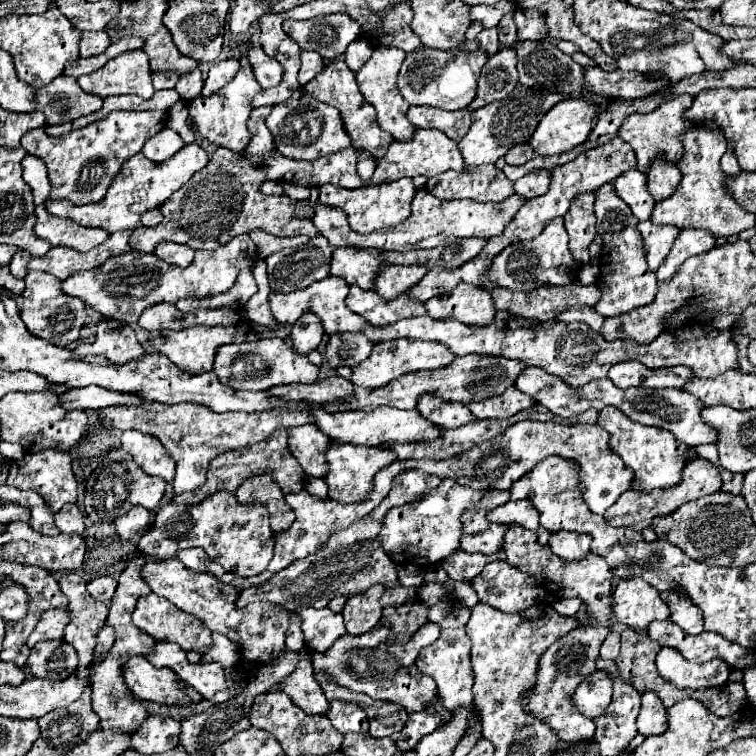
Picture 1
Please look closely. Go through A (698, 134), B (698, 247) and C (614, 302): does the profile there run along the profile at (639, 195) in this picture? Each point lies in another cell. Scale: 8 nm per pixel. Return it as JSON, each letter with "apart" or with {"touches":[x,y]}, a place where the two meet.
{"A":{"touches":[652,211]},"B":"apart","C":{"touches":[624,202]}}

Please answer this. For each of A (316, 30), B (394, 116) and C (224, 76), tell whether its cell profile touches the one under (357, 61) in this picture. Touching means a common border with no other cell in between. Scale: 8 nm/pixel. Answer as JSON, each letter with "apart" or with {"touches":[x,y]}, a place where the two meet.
{"A":{"touches":[349,45]},"B":{"touches":[366,60]},"C":"apart"}

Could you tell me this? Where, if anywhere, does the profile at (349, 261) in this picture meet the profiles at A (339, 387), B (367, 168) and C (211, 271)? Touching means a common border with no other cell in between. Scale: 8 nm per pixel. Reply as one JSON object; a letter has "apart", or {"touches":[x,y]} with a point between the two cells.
{"A":"apart","B":"apart","C":"apart"}

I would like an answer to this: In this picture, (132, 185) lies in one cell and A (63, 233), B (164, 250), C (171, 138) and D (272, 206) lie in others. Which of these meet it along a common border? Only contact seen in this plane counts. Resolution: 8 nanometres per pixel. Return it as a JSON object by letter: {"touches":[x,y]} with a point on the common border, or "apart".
{"A":{"touches":[74,220]},"B":"apart","C":{"touches":[160,162]},"D":{"touches":[184,184]}}

